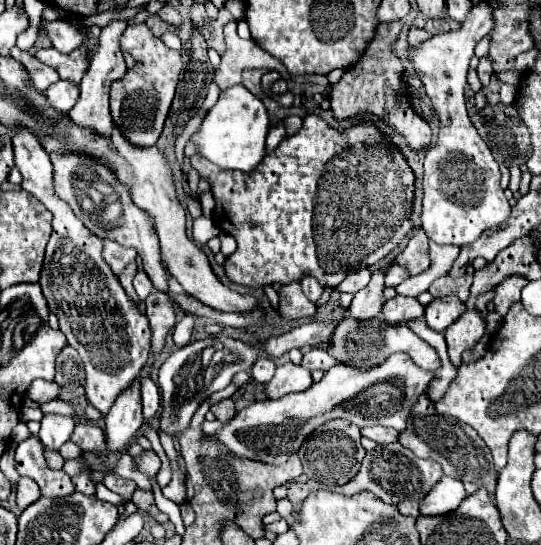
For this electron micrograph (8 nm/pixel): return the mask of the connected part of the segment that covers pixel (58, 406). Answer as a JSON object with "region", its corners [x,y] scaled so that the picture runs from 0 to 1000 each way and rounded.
{"region":[[[98,734],[87,739],[76,739],[74,752],[83,760],[105,758],[105,760],[116,760],[131,765],[139,763],[139,756],[131,741],[118,738],[115,734]]]}

